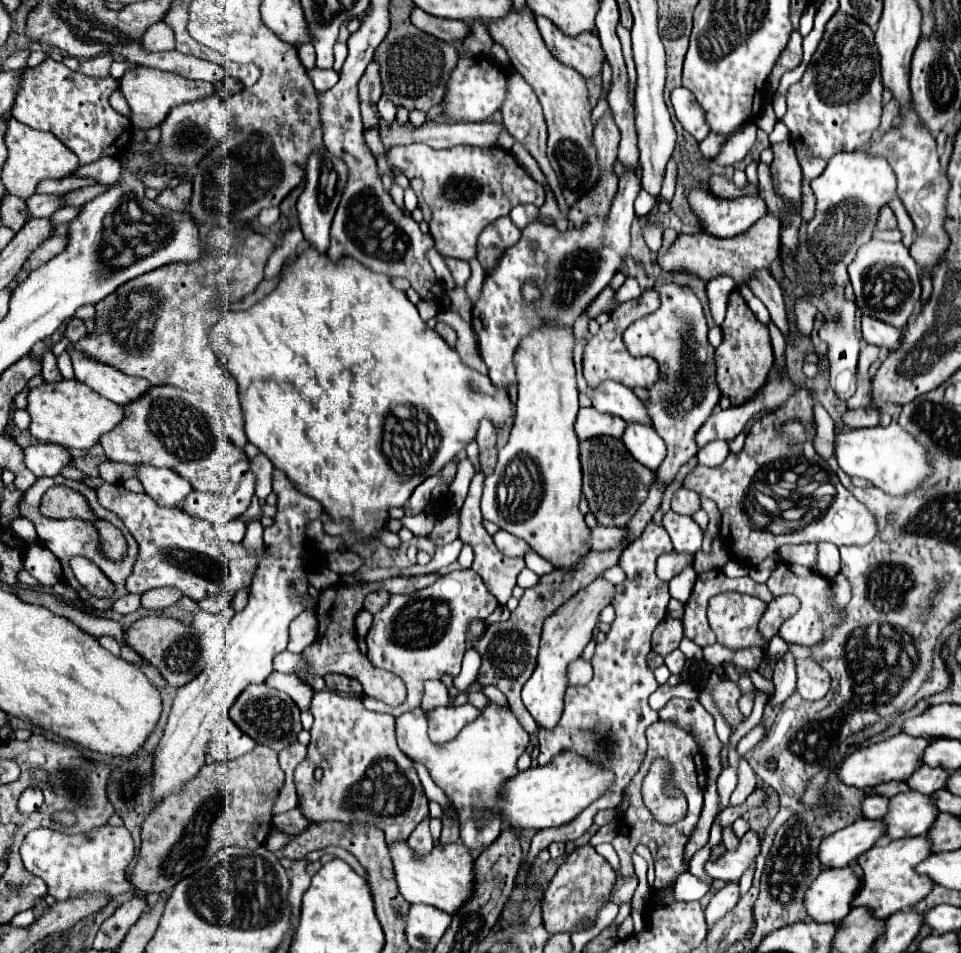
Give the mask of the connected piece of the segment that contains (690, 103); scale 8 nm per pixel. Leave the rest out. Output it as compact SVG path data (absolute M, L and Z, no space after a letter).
M680 86L680 88L672 90L670 100L672 100L672 106L674 106L676 118L684 126L684 130L688 130L698 142L704 140L710 134L710 126L706 126L702 106L698 106L694 94L690 94L690 90Z

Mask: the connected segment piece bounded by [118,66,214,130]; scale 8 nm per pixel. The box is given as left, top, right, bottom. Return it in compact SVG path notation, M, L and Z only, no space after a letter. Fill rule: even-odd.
M144 66L126 70L124 76L118 80L118 84L120 84L120 92L124 94L126 102L130 104L130 110L132 110L132 126L142 128L142 130L160 126L164 122L166 114L174 106L194 102L198 98L206 98L206 96L214 94L212 84L204 84L198 80L186 80L174 72L164 72L164 70L156 70L156 68L144 68Z

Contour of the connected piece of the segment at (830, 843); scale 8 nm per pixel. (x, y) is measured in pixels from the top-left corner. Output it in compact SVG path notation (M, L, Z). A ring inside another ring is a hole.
M858 818L854 824L834 832L820 844L818 858L826 868L842 868L852 864L860 854L868 852L882 838L882 820Z

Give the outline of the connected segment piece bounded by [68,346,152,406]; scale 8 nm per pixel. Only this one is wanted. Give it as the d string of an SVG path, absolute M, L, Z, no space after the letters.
M68 346L68 352L72 356L72 366L74 366L76 380L90 386L100 396L116 402L118 406L126 406L130 402L136 402L152 386L142 378L126 376L112 366L94 362L94 360L78 354L72 346Z

